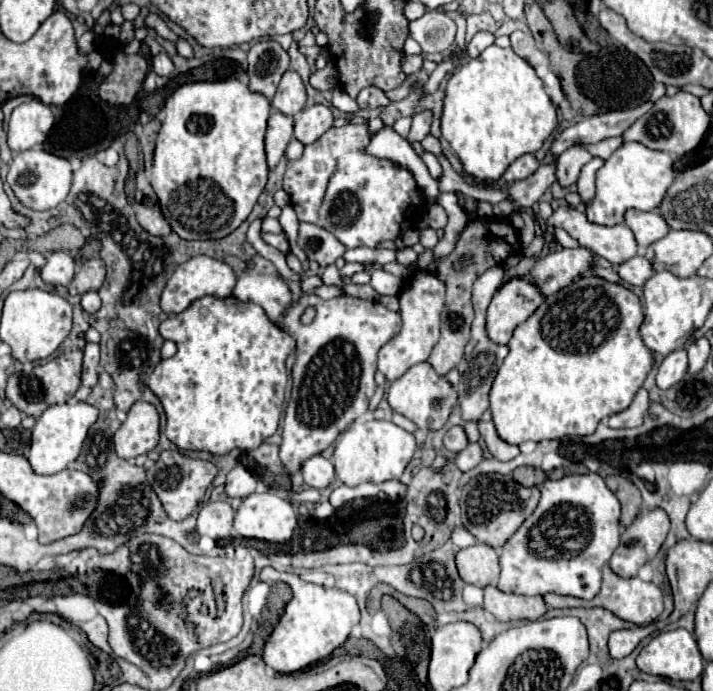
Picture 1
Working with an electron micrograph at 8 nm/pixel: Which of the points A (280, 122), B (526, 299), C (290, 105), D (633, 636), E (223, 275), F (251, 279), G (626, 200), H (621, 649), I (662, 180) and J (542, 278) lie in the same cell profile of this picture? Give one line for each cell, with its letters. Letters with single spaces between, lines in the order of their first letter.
A
B
C
D H
E
F
G I
J

